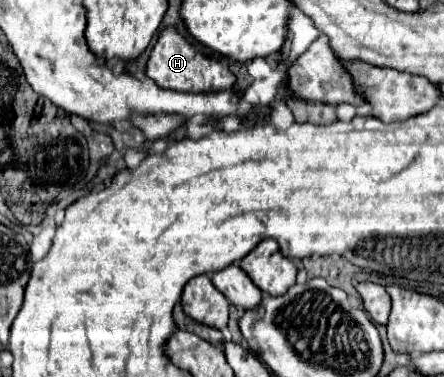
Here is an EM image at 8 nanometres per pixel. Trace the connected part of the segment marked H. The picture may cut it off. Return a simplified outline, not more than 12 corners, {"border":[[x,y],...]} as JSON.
{"border":[[176,29],[160,33],[146,75],[162,89],[218,93],[236,77]]}

